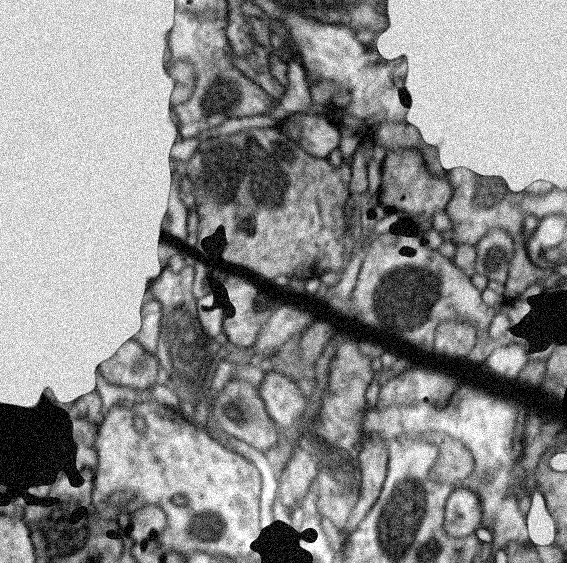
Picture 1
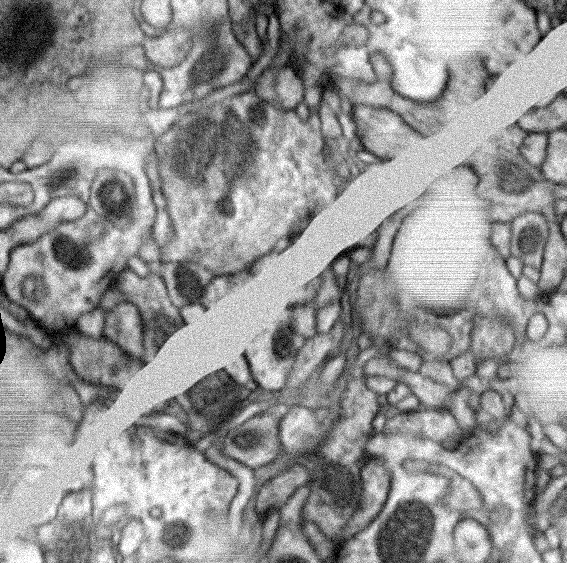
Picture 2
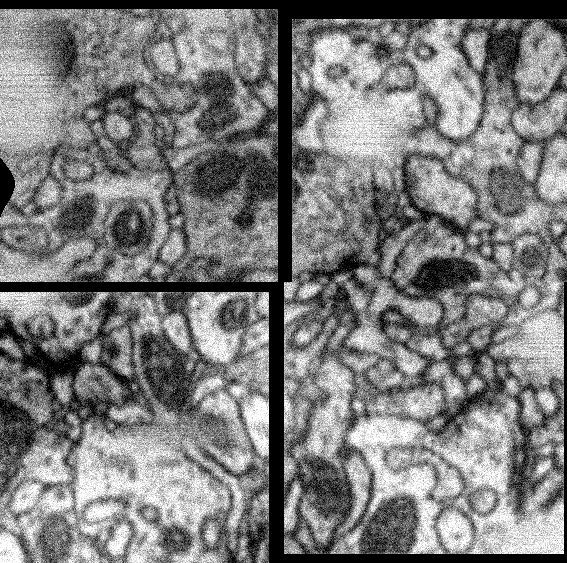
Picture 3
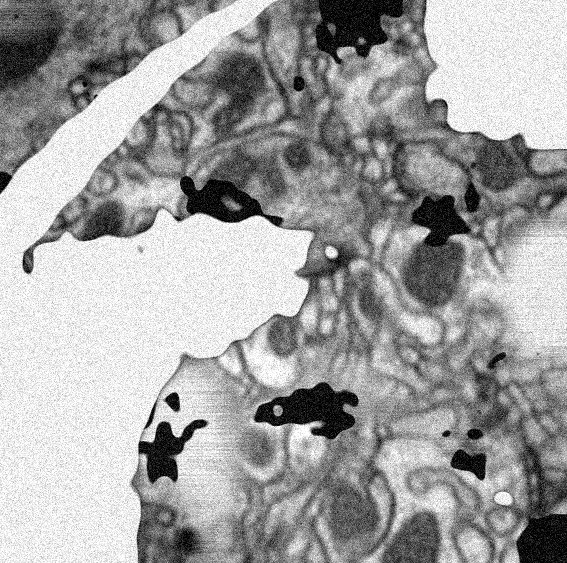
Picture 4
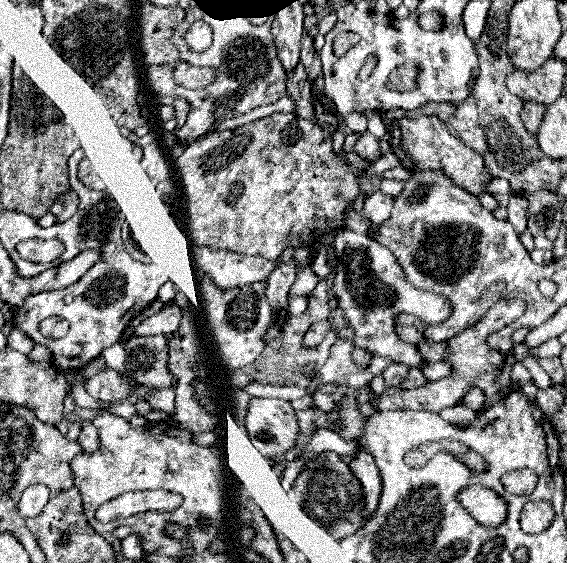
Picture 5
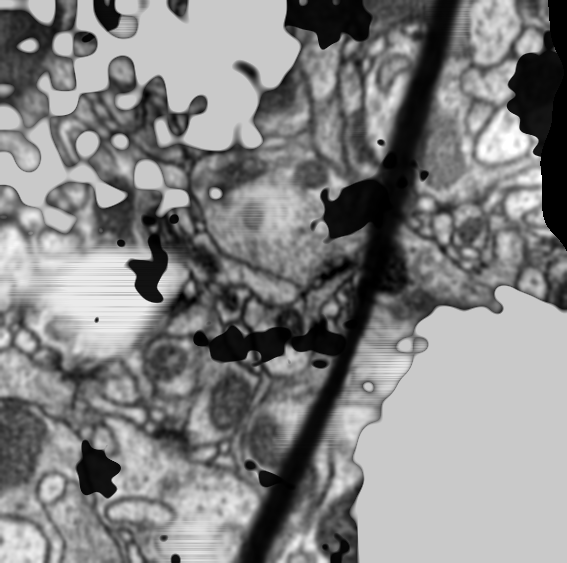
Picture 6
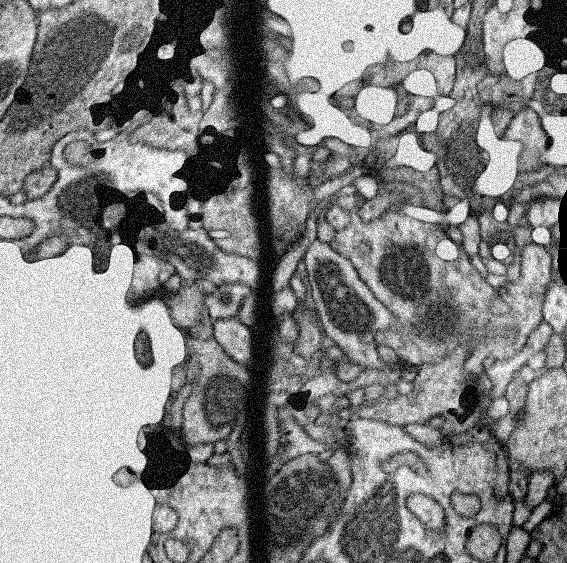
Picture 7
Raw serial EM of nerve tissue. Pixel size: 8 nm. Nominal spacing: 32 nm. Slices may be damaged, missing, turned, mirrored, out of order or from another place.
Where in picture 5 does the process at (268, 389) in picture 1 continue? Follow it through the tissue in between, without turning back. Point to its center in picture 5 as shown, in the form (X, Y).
(272, 420)

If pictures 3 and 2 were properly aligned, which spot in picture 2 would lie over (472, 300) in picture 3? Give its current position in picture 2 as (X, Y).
(480, 330)

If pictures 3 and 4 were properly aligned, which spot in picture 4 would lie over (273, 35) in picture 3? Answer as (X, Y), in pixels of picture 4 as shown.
(307, 25)

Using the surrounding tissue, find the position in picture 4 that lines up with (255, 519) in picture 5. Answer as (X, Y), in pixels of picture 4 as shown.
(305, 532)

